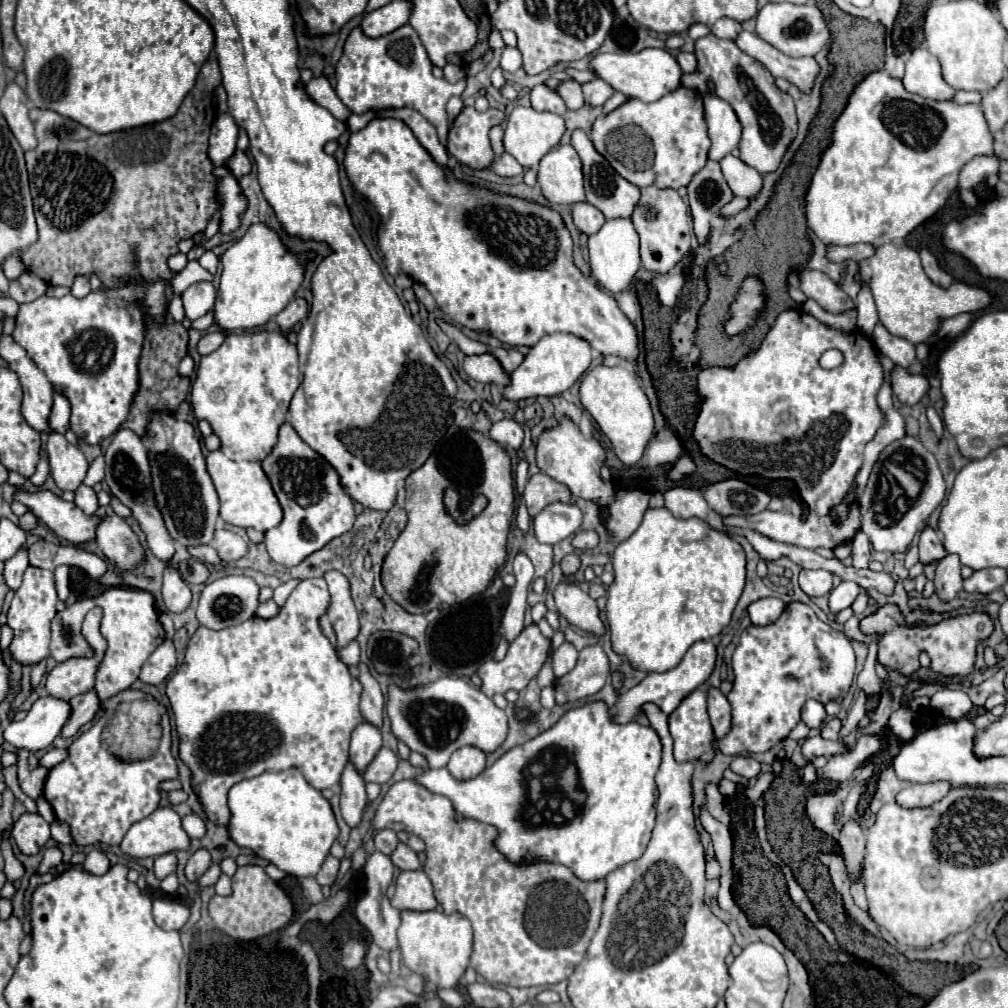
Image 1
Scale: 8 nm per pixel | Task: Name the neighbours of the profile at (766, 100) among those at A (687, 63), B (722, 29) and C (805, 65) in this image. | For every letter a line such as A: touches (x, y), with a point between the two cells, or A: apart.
A: touches (696, 64)
B: touches (721, 37)
C: touches (755, 59)

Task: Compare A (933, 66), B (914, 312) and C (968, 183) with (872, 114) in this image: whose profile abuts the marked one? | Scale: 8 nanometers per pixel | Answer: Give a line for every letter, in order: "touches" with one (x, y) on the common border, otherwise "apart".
A: touches (921, 95)
B: touches (891, 241)
C: touches (967, 162)

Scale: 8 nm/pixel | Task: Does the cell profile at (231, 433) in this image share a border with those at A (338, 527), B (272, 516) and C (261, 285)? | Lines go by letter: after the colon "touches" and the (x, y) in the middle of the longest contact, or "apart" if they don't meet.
A: touches (276, 441)
B: touches (237, 461)
C: touches (244, 330)

